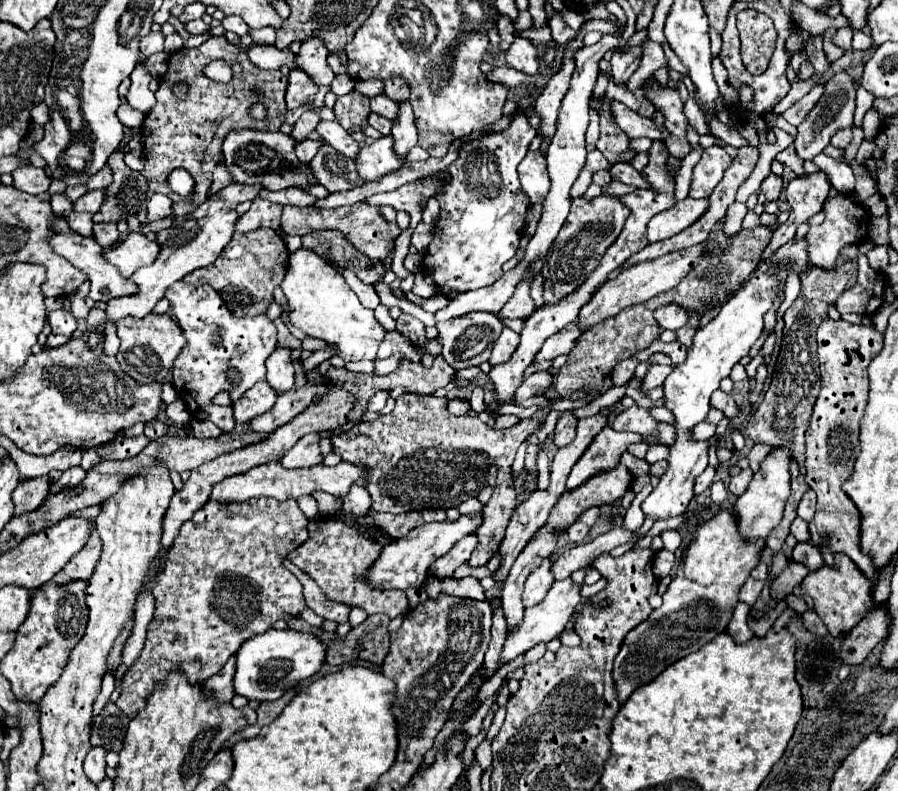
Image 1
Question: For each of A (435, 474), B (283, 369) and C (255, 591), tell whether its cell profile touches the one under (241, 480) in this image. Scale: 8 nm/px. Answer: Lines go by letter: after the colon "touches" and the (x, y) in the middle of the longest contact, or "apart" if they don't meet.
A: touches (360, 467)
B: apart
C: touches (251, 499)

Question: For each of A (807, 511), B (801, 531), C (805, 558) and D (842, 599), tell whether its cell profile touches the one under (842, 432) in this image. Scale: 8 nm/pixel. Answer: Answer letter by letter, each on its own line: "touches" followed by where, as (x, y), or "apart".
A: touches (815, 503)
B: touches (808, 531)
C: touches (814, 544)
D: touches (857, 566)

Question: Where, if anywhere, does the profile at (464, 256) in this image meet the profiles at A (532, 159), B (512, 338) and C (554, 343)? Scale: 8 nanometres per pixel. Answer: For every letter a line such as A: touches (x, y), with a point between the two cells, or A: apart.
A: touches (519, 178)
B: apart
C: apart

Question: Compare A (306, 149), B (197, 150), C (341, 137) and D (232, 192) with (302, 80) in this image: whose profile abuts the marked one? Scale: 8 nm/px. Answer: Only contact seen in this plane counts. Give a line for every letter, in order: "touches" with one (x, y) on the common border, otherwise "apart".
A: apart
B: touches (285, 93)
C: apart
D: apart

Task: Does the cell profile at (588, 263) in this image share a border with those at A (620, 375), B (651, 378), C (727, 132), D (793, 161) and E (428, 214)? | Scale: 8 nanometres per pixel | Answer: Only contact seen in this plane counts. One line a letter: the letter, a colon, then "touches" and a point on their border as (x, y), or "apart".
A: apart
B: apart
C: apart
D: apart
E: apart

